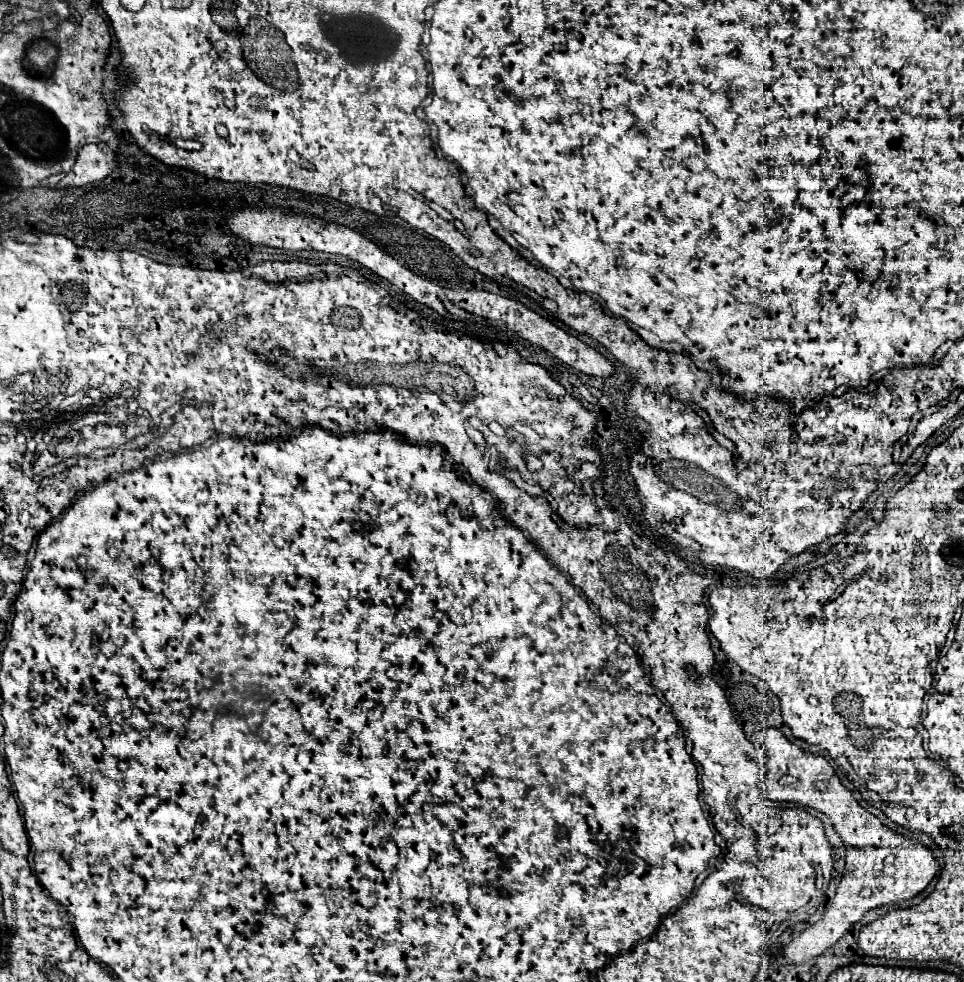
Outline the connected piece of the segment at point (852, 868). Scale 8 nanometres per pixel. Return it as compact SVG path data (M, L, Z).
M766 728L764 732L768 748L766 796L772 802L794 802L826 814L846 846L846 870L838 884L834 902L828 906L820 922L808 926L782 952L786 964L796 966L822 956L846 932L850 932L868 910L878 906L898 906L900 902L924 892L938 872L938 862L932 852L916 838L900 836L898 832L882 826L876 816L864 810L854 800L852 792L842 786L826 758L800 750L778 728Z

